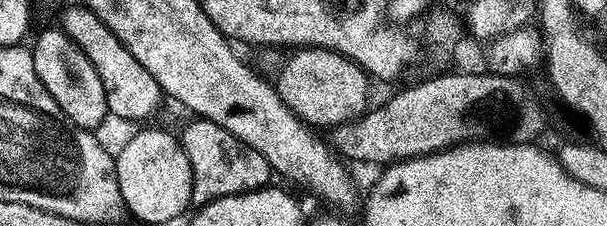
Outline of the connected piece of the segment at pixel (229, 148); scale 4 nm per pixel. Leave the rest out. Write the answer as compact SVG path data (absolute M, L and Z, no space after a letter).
M191 119L181 132L183 150L193 171L192 206L209 204L213 199L221 199L238 193L251 193L262 189L273 177L273 170L261 155L261 151L253 151L237 135L225 131L225 127L217 127L217 123L202 119Z

